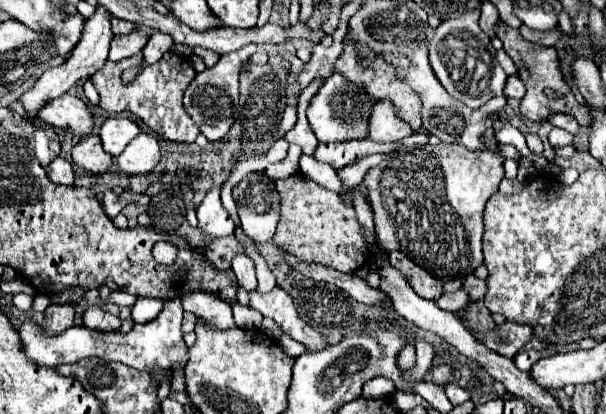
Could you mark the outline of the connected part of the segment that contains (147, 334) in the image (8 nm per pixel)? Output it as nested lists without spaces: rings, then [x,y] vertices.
[[[173,298],[173,300],[165,302],[165,306],[157,318],[153,318],[146,324],[135,324],[133,330],[128,333],[104,333],[82,325],[71,326],[61,334],[49,336],[33,320],[25,320],[17,332],[19,332],[27,358],[45,368],[55,368],[57,364],[75,364],[83,358],[99,356],[103,360],[123,362],[137,370],[151,372],[151,368],[163,368],[167,374],[171,374],[171,368],[175,364],[185,366],[185,362],[187,362],[187,346],[185,346],[183,334],[181,334],[181,316],[183,316],[183,306],[181,306],[179,298]]]

